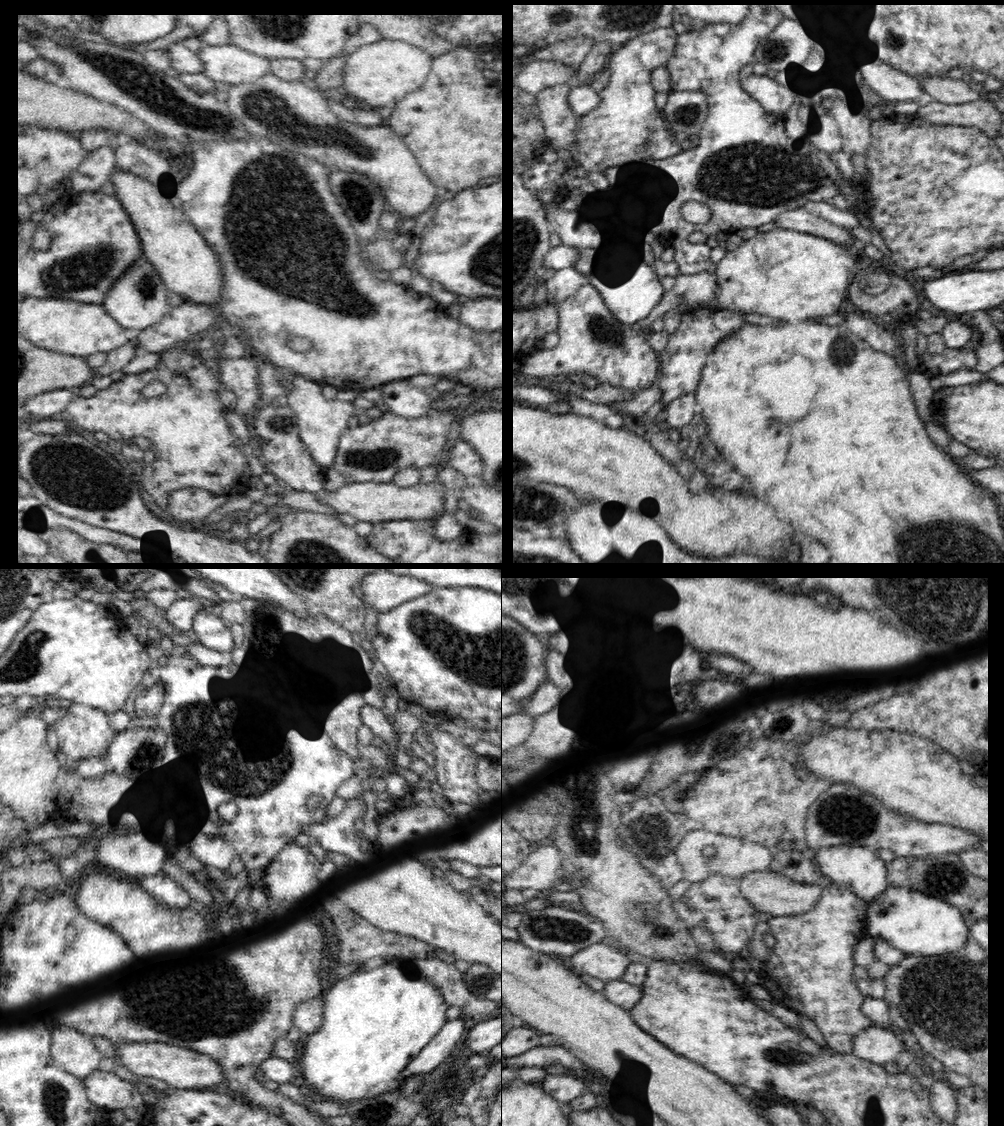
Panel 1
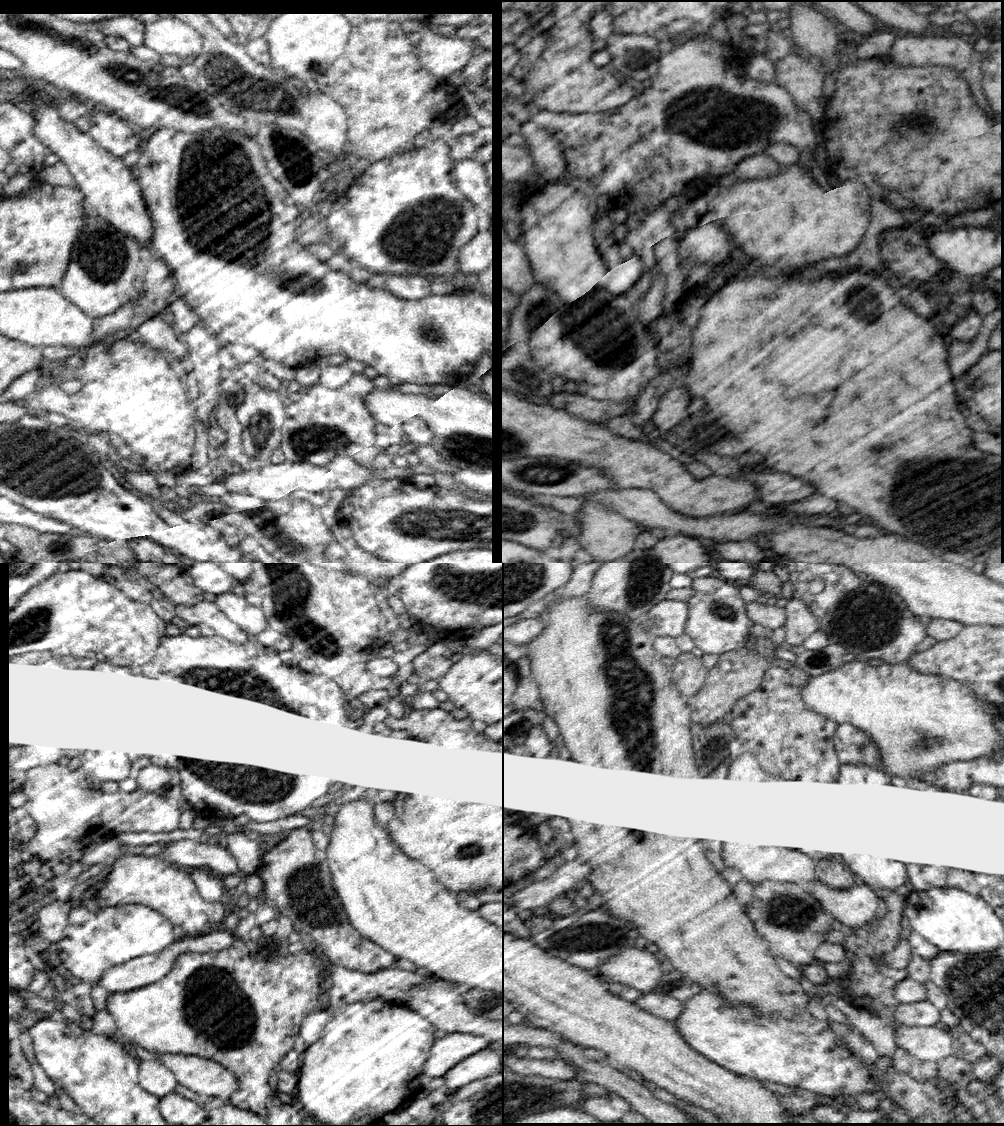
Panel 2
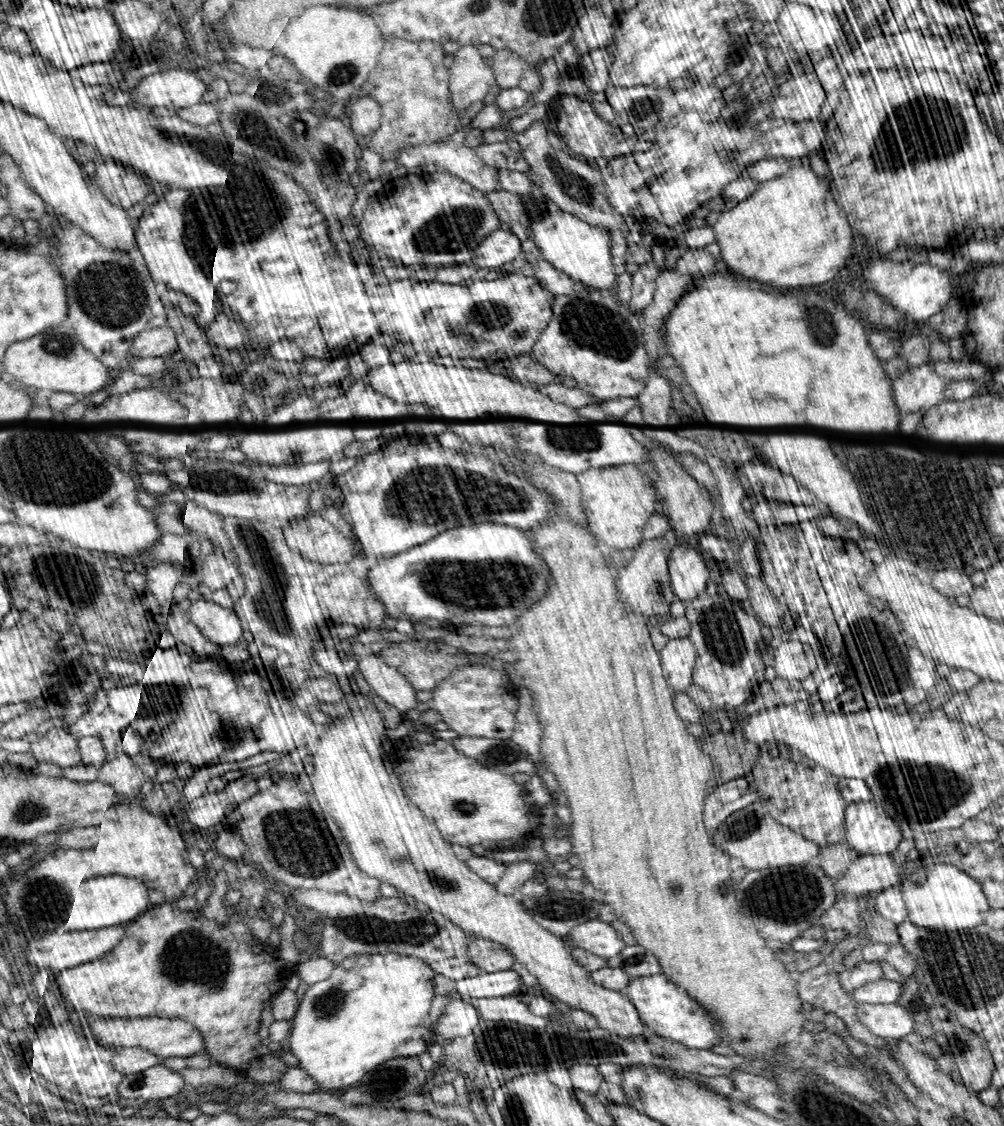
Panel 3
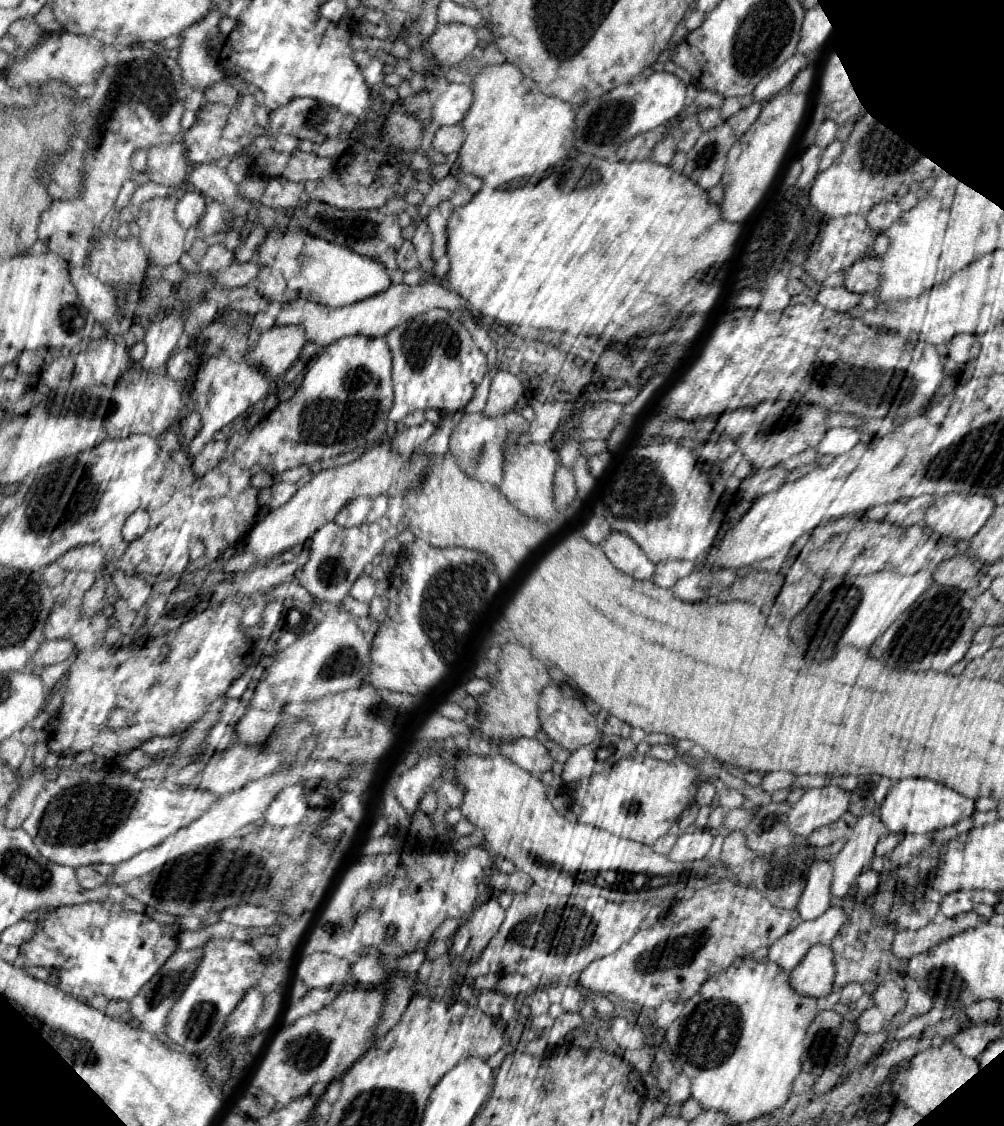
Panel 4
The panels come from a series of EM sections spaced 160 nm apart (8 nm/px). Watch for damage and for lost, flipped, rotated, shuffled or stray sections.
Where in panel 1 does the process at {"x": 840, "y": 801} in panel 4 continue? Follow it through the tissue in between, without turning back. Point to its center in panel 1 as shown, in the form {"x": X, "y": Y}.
{"x": 603, "y": 961}

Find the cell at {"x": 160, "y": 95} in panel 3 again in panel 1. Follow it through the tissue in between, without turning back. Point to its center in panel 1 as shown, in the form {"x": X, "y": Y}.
{"x": 229, "y": 65}

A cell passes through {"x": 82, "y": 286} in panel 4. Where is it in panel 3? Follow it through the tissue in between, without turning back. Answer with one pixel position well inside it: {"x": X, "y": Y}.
{"x": 365, "y": 112}

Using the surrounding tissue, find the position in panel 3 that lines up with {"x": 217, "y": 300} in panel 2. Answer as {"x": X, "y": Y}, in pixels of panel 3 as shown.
{"x": 247, "y": 301}

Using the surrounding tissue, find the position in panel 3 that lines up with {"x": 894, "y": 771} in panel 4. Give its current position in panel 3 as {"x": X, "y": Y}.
{"x": 658, "y": 970}

